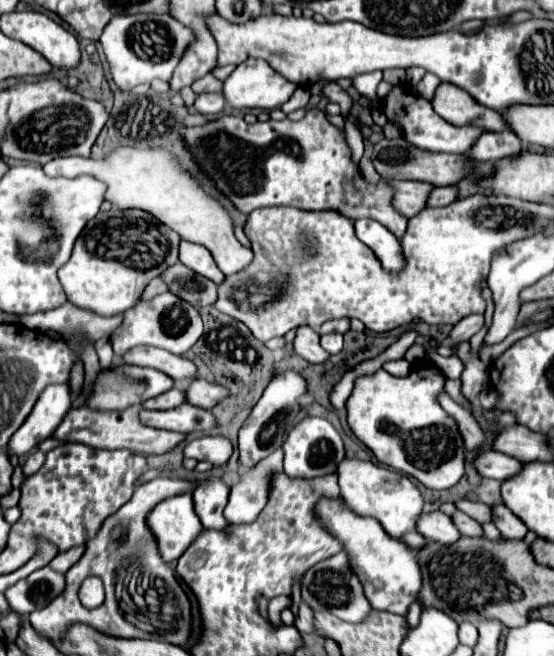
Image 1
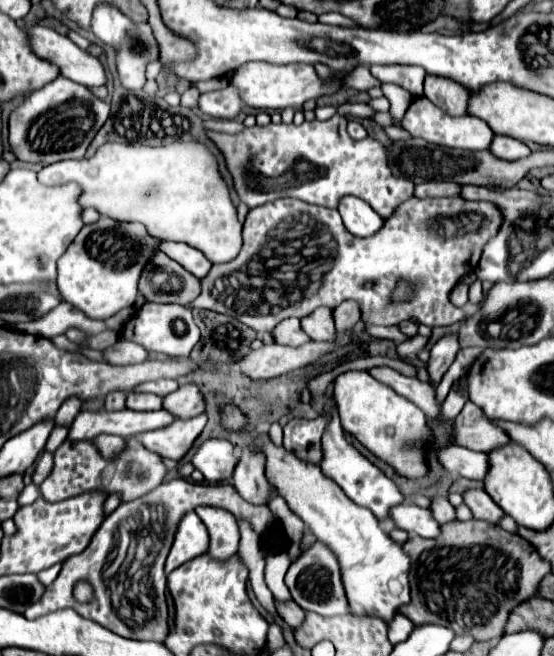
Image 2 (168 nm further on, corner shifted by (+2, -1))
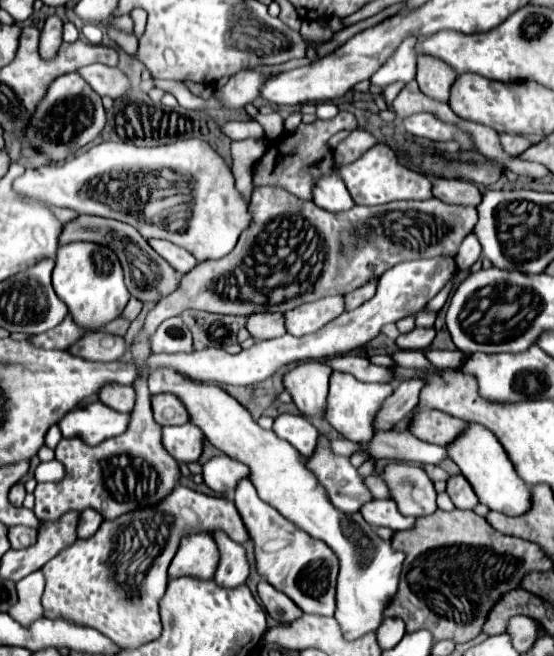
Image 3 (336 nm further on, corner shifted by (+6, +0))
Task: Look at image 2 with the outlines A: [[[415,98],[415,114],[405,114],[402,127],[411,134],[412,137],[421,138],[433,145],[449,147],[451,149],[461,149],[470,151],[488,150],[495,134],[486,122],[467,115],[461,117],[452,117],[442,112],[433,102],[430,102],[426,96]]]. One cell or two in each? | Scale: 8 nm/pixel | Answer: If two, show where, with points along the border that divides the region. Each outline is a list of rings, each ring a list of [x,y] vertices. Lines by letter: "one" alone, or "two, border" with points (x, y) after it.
A: one

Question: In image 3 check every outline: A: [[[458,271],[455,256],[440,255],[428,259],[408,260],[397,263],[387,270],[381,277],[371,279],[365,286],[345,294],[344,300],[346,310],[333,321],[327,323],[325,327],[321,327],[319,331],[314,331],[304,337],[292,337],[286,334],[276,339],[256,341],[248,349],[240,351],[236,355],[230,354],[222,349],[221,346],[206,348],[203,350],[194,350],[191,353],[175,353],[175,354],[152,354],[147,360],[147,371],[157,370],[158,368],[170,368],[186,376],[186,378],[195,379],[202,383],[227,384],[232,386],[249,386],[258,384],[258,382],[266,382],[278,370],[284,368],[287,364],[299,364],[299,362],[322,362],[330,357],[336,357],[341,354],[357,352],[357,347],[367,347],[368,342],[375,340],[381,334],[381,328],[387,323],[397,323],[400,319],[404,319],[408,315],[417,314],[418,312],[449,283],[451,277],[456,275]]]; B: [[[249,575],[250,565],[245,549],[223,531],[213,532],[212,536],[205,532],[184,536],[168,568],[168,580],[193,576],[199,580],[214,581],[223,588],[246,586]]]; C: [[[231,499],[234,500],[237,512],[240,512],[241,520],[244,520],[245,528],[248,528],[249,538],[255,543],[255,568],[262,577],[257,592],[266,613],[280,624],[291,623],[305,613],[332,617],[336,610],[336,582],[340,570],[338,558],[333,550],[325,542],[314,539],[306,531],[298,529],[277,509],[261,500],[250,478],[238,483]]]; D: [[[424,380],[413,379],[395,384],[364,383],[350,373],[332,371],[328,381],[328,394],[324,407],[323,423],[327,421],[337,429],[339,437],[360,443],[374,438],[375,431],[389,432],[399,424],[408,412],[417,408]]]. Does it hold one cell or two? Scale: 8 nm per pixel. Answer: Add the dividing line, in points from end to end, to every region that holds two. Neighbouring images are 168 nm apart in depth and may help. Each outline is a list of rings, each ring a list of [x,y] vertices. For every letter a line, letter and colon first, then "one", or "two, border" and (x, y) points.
A: two, border (378, 278), (376, 291), (373, 296), (360, 306), (346, 310)
B: two, border (212, 535), (218, 554), (216, 570), (213, 573), (214, 580)
C: two, border (262, 580), (266, 580), (281, 590), (304, 613)
D: two, border (395, 384), (392, 392), (375, 415), (375, 430)

